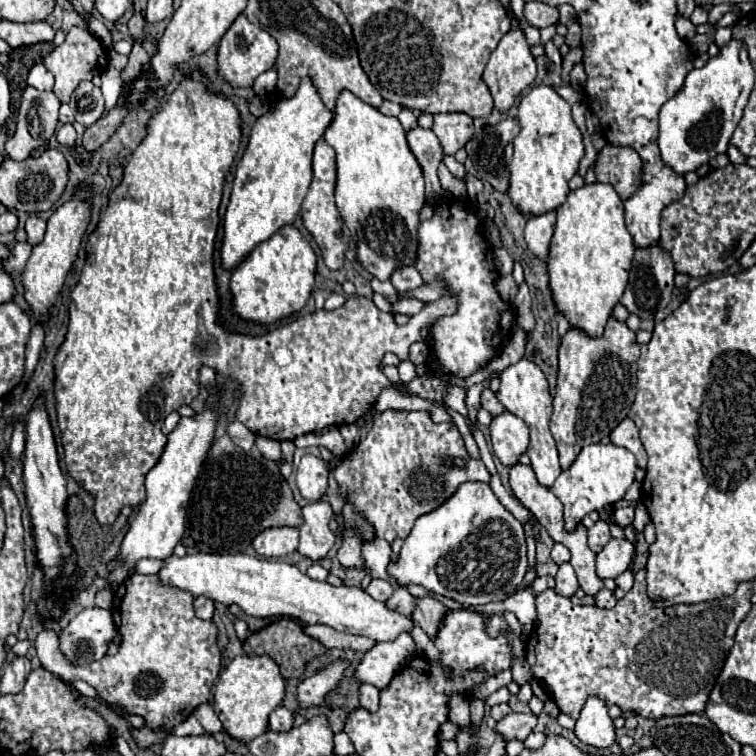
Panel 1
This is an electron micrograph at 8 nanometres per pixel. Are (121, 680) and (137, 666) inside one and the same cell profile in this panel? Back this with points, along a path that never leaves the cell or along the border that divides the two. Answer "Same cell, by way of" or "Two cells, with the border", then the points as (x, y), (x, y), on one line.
Same cell, by way of (126, 670)

